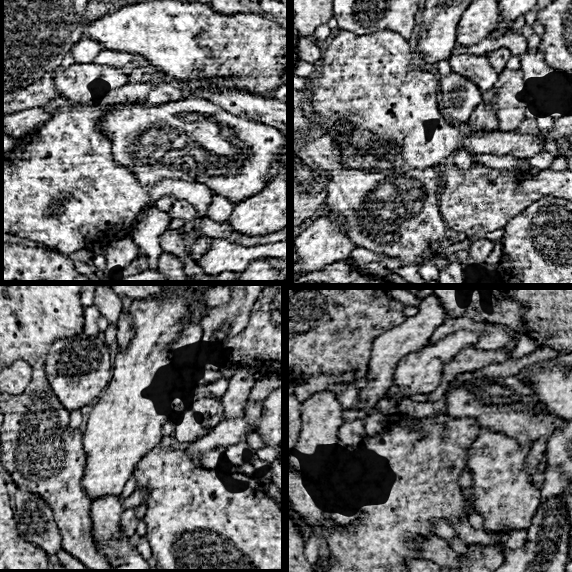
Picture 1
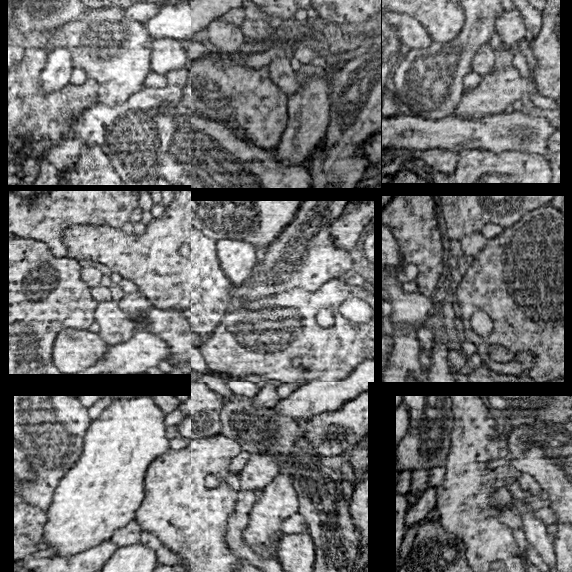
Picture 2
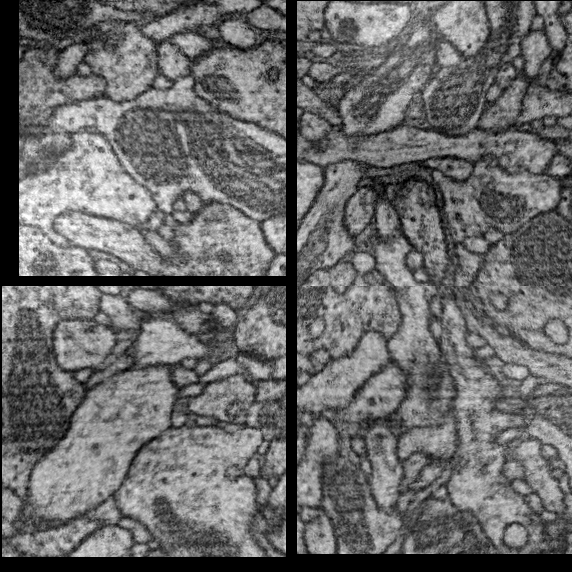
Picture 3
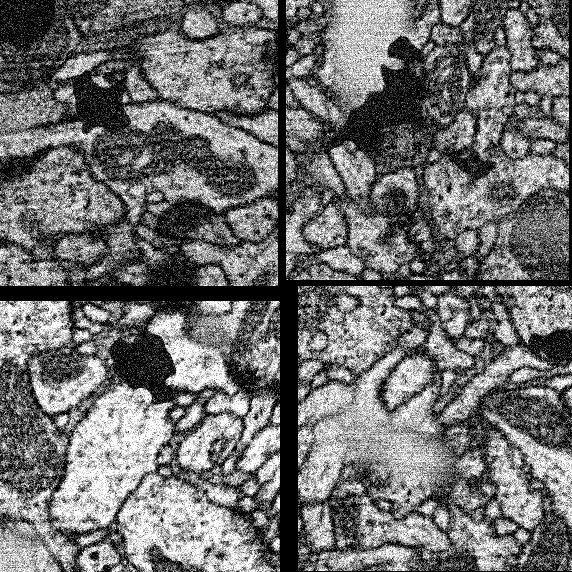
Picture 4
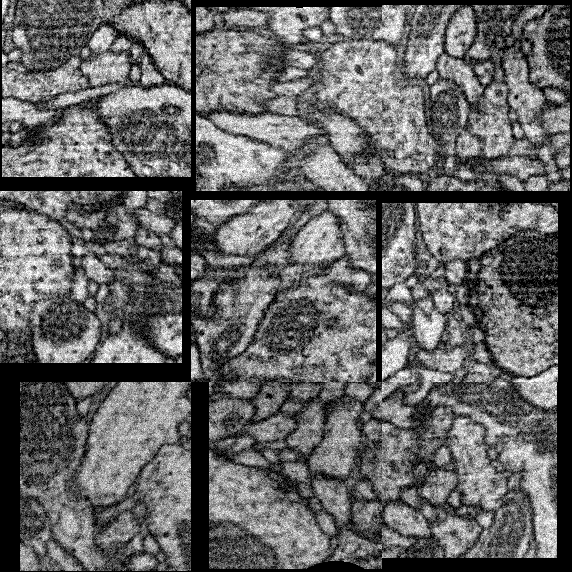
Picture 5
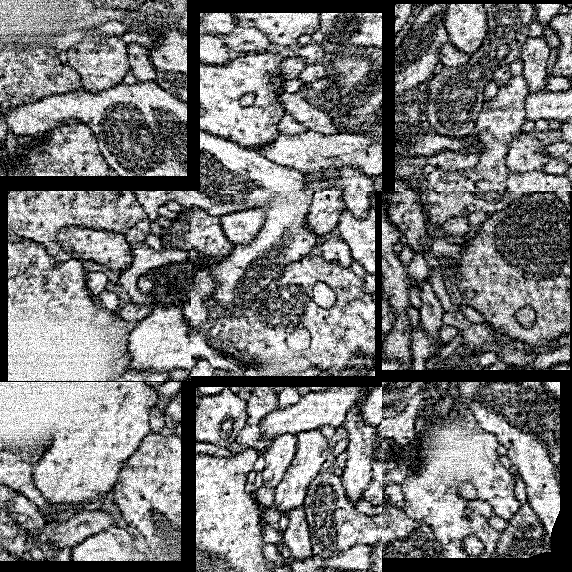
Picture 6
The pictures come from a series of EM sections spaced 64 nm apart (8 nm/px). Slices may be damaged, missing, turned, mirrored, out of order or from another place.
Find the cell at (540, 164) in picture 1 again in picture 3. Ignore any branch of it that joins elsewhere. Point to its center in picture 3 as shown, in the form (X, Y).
(559, 167)

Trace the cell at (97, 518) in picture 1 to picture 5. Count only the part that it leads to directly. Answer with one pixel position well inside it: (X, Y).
(142, 562)

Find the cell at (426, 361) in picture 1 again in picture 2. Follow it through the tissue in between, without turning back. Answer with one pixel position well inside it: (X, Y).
(330, 435)

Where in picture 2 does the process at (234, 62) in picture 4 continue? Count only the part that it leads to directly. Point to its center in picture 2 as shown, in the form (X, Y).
(224, 91)

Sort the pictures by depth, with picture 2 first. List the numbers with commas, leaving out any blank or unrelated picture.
2, 3, 6, 4, 5, 1

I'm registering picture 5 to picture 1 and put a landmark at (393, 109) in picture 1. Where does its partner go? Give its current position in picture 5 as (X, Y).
(386, 114)

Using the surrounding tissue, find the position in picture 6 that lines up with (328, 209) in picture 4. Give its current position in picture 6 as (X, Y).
(314, 198)

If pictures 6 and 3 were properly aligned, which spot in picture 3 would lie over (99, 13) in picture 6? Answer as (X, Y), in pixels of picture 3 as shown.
(124, 19)

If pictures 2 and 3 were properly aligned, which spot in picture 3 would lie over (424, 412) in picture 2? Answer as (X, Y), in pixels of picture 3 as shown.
(416, 379)

